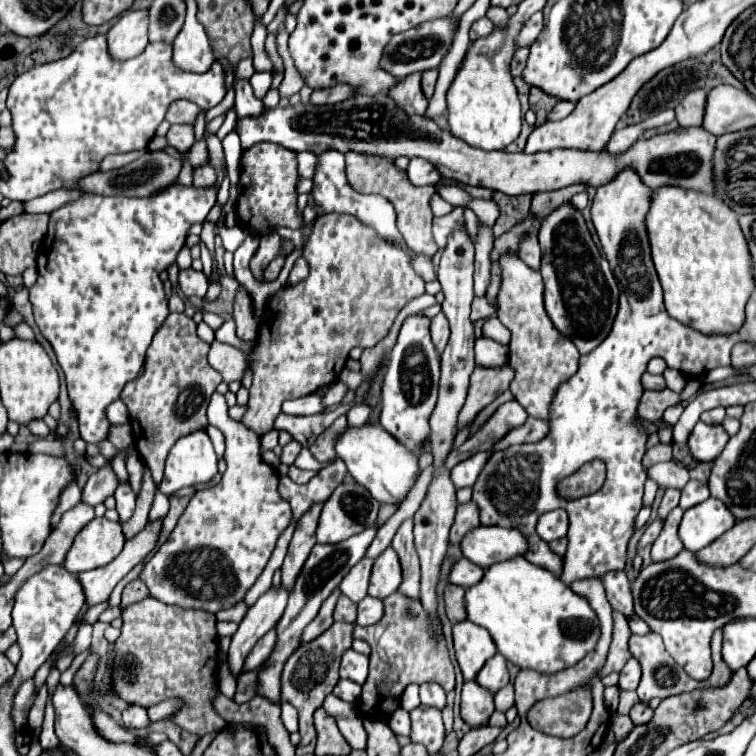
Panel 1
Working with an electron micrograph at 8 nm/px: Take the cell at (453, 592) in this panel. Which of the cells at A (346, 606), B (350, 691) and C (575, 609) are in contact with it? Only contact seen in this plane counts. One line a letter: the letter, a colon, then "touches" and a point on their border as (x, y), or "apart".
A: apart
B: apart
C: touches (465, 605)

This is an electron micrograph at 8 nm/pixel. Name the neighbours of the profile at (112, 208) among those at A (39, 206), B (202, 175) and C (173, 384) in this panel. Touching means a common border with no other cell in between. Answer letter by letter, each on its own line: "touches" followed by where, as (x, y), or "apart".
A: touches (66, 203)
B: touches (202, 187)
C: touches (152, 339)

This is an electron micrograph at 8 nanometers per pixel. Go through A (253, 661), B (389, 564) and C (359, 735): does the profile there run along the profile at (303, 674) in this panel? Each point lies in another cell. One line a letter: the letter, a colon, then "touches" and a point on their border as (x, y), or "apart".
A: apart
B: apart
C: touches (324, 698)

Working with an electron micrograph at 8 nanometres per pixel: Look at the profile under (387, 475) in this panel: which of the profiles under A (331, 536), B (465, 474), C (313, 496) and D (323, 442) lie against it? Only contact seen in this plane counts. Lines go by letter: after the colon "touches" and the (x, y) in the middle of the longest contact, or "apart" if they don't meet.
A: touches (367, 490)
B: apart
C: touches (344, 462)
D: touches (338, 440)

